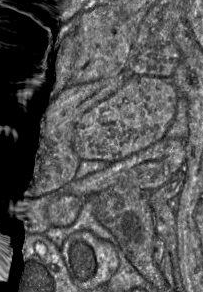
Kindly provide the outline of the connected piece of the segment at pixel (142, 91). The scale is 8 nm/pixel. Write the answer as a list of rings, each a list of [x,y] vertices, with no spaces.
[[[132,75],[115,93],[87,110],[75,126],[73,149],[81,159],[115,162],[163,139],[173,122],[180,94],[167,78]]]

